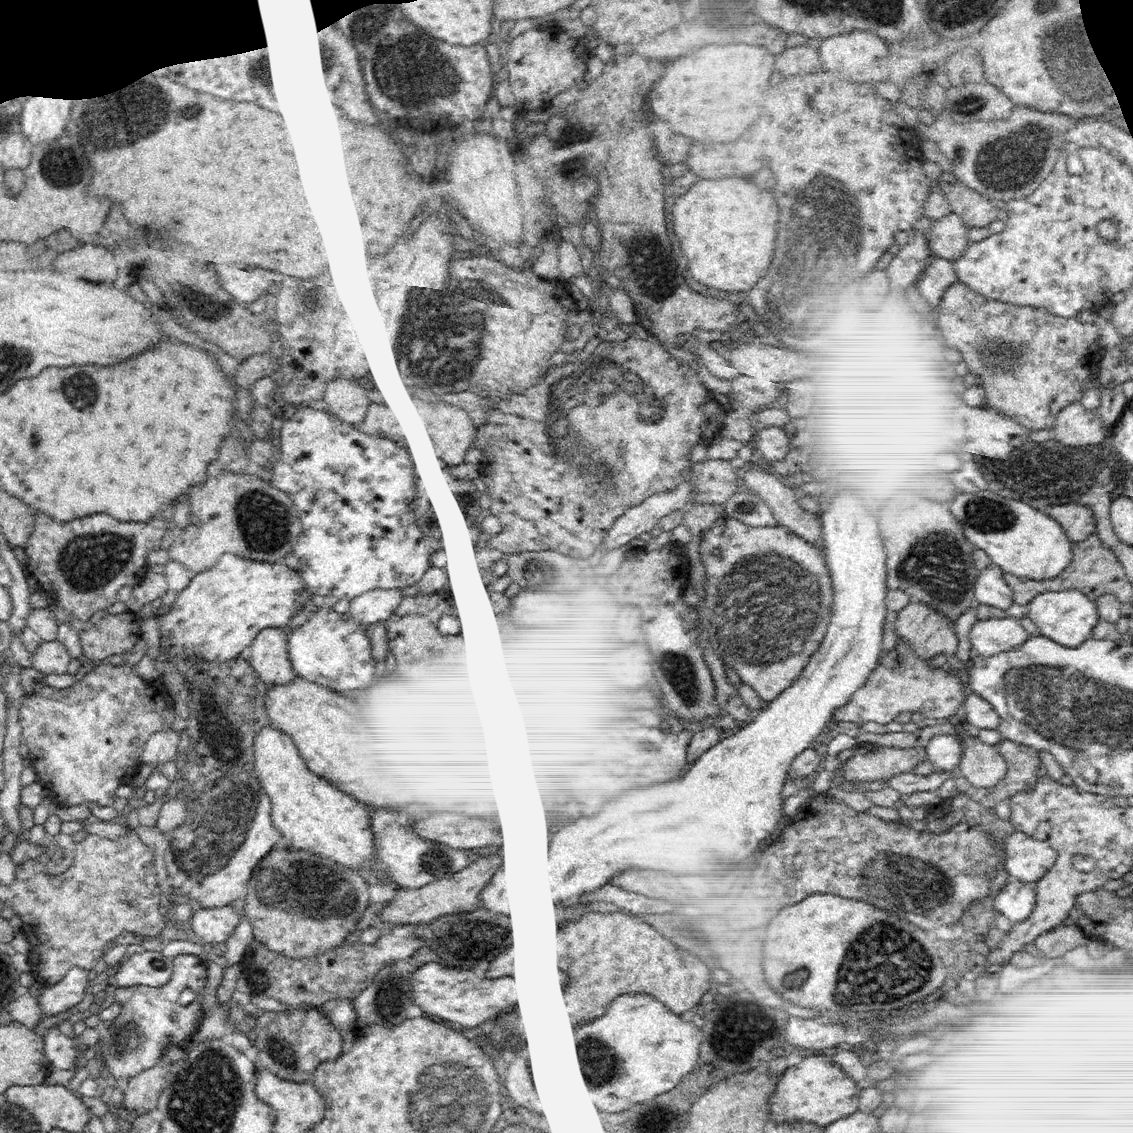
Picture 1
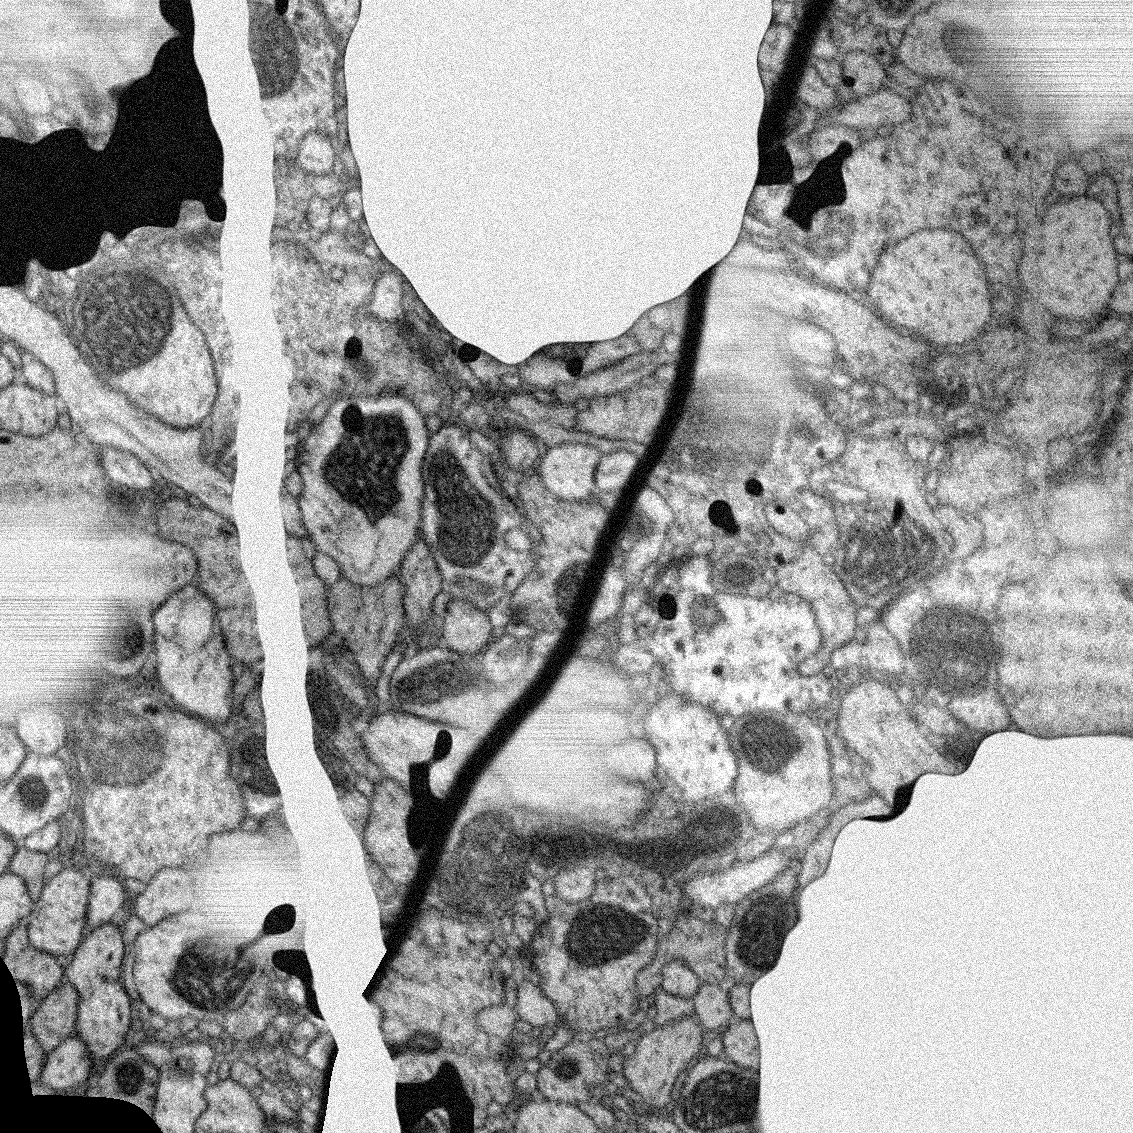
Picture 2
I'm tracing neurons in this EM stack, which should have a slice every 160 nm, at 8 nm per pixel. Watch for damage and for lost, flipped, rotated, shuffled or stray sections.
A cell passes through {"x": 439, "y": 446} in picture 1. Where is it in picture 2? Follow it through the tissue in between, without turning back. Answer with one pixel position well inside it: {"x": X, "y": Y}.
{"x": 809, "y": 577}

